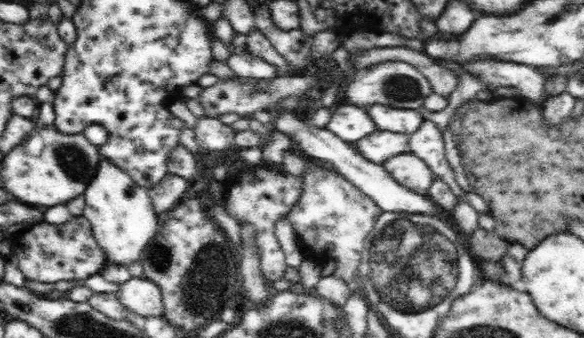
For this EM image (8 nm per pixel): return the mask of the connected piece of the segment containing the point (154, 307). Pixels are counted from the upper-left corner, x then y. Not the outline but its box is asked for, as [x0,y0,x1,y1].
[115,277,163,318]

